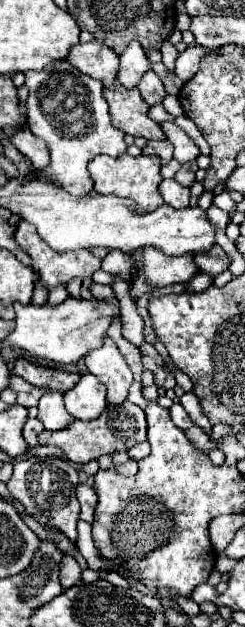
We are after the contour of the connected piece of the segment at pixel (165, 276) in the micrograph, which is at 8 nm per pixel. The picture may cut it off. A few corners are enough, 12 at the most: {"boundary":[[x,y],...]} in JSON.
{"boundary":[[146,248],[142,272],[152,286],[190,282],[192,254]]}

